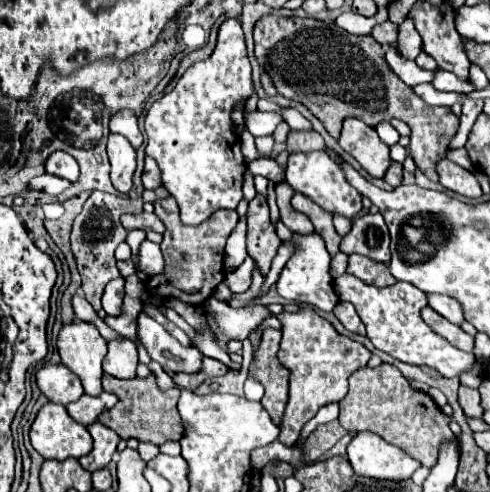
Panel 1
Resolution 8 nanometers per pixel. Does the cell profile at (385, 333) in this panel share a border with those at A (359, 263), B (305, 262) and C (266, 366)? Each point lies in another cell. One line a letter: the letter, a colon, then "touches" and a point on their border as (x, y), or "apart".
A: touches (368, 283)
B: touches (335, 290)
C: apart

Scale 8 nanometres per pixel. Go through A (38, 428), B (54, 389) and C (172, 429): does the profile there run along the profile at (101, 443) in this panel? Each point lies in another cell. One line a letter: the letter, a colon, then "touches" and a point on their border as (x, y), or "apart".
A: touches (92, 443)
B: apart
C: touches (110, 428)

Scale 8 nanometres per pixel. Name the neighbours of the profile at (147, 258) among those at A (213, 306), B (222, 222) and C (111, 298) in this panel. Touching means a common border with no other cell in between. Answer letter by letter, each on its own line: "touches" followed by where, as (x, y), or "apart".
A: apart
B: touches (164, 261)
C: apart

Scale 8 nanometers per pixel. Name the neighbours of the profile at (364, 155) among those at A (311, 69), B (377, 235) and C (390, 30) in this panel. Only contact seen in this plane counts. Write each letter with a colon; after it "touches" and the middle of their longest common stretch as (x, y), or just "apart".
A: touches (357, 119)
B: apart
C: apart

